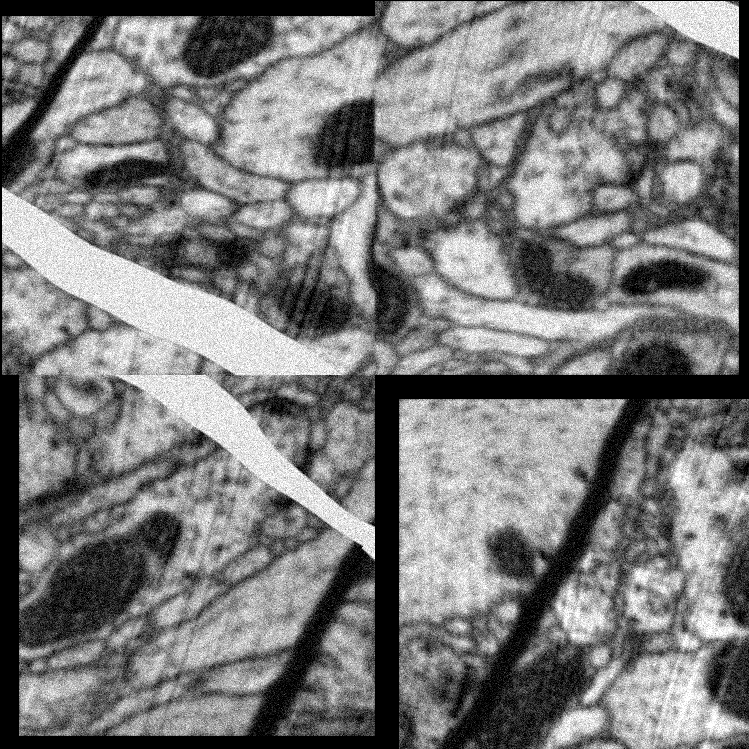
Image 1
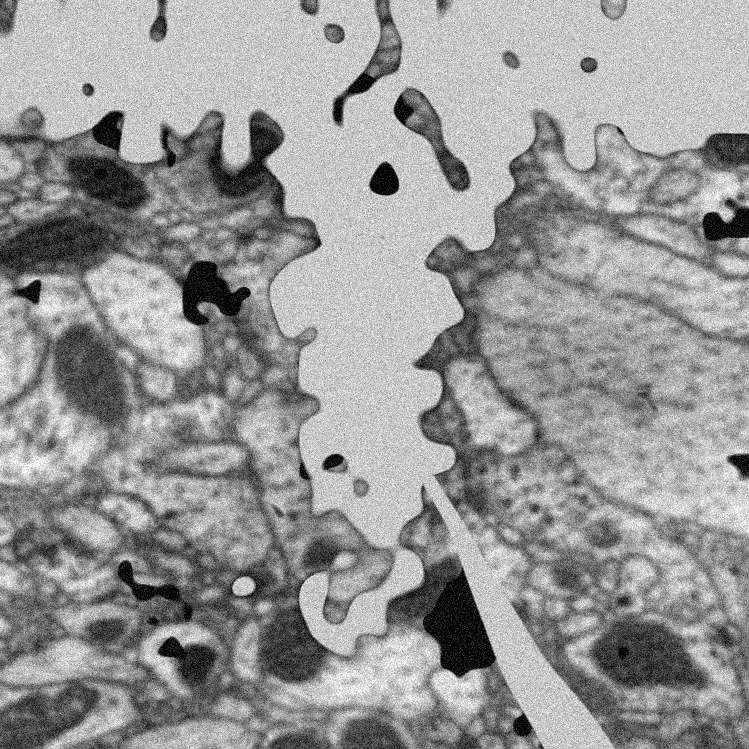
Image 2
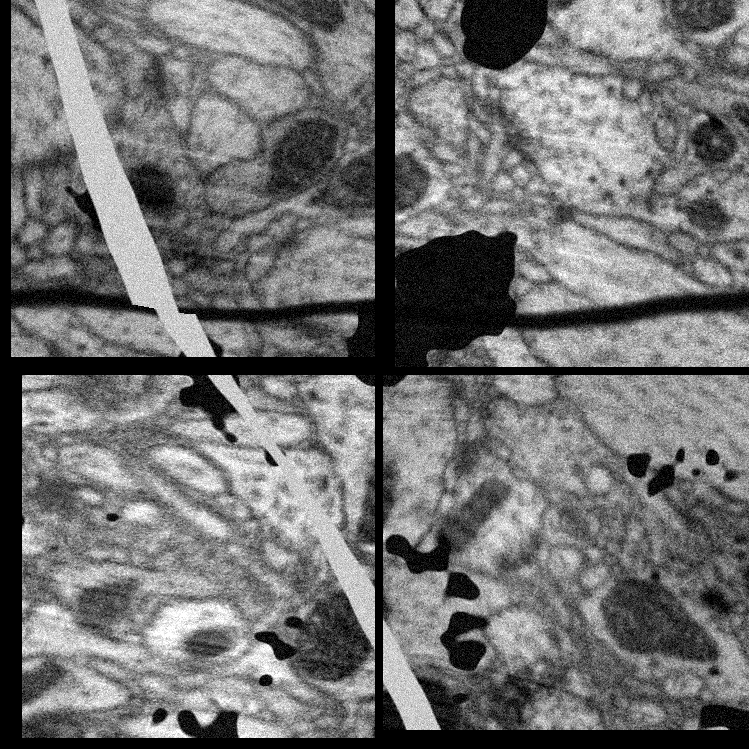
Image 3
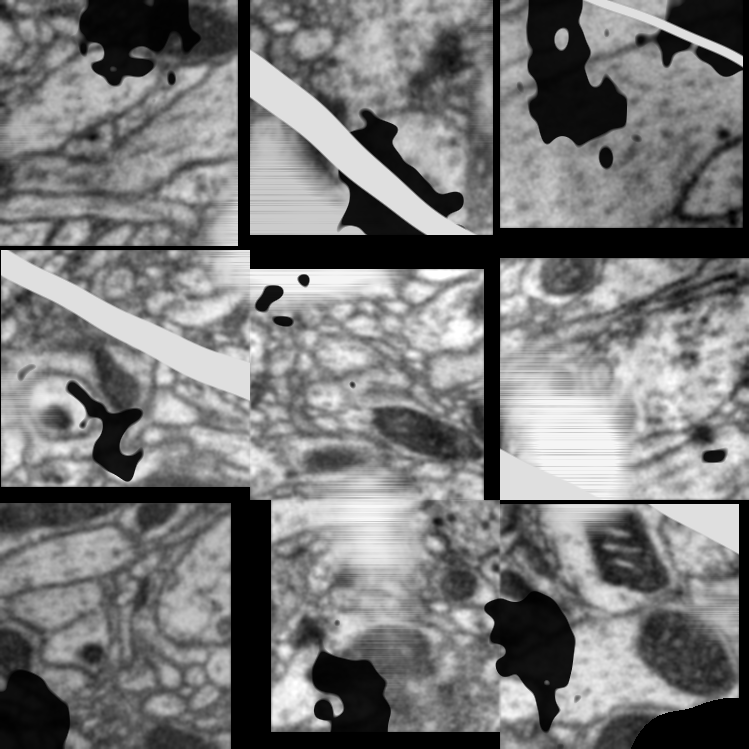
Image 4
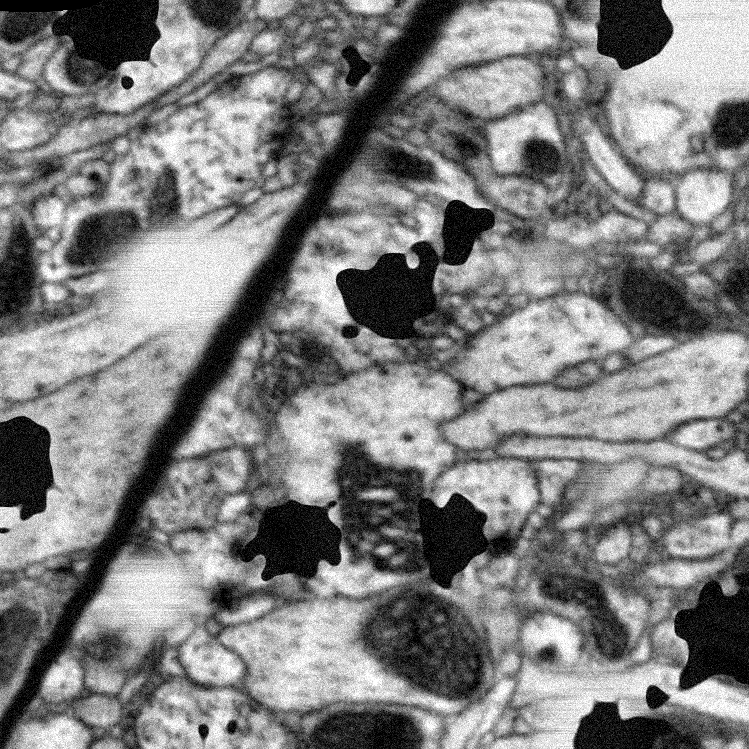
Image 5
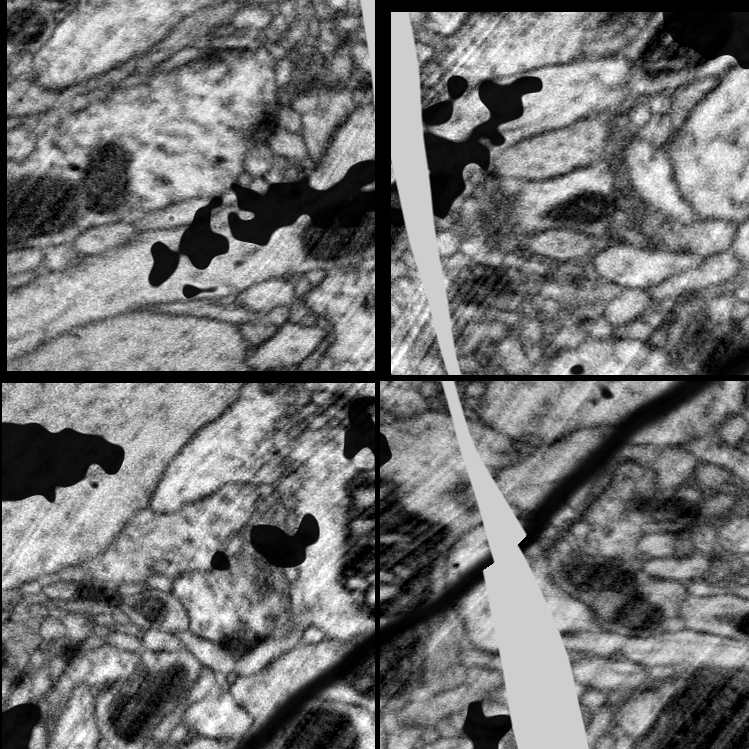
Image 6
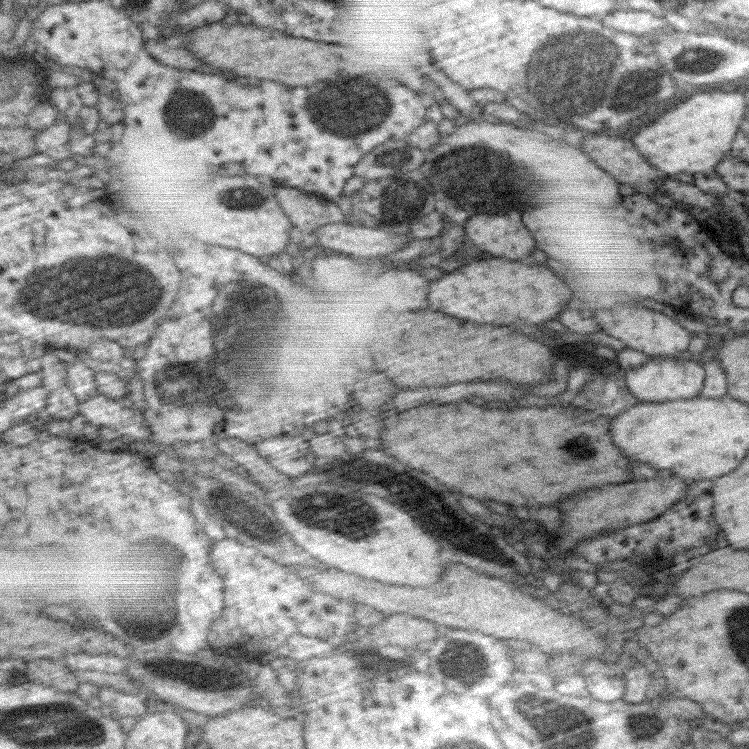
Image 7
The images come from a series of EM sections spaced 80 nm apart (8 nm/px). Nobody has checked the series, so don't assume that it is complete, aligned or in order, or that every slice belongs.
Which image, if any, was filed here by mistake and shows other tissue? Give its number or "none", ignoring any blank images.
7

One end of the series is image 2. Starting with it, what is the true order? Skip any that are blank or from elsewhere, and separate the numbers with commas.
2, 3, 4, 5, 6, 1

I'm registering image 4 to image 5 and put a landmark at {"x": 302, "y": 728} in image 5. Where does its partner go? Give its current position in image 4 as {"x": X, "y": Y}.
{"x": 585, "y": 738}

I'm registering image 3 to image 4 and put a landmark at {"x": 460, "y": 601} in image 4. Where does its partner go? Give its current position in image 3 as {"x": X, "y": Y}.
{"x": 583, "y": 542}

